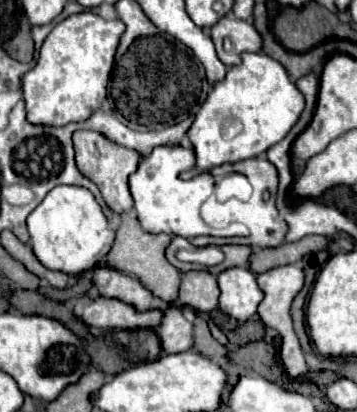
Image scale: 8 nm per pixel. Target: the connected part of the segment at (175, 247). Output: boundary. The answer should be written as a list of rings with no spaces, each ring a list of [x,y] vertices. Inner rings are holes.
[[[173,237],[171,245],[167,247],[167,259],[169,259],[179,271],[185,271],[185,263],[181,263],[181,261],[175,257],[175,253],[177,253],[179,249],[191,249],[191,243],[189,243],[187,239],[183,239],[183,237]]]

